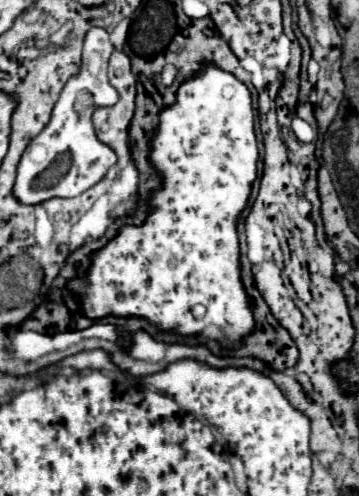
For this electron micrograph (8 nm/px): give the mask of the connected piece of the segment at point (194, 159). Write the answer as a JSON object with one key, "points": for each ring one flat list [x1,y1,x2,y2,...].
{"points":[[207,64,203,74,187,80,179,86,177,90,177,100,173,104,173,108,165,108,161,112,161,124,159,124,159,132,157,136,153,136,153,156,149,156,153,160,153,166,157,168,157,172,161,172,163,176,163,188,153,196,151,204,153,210,147,216,143,226,125,226,121,228,121,234,117,238,113,238,105,248,101,248,99,252,91,254,91,270,87,278,75,278,69,282,69,288,73,292,77,292,81,296,81,304,83,304,83,312,89,318,103,318,109,314,117,314,117,316,143,316,147,320,151,320,155,326,159,326,161,330,177,330,179,334,201,334,209,324,215,324,221,334,223,340,229,346,239,346,239,340,249,334,253,330,253,314,249,308,249,298,245,294,245,288,241,284,241,274,239,274,239,240,235,236,237,232,237,218,241,214,241,210,247,204,249,192,251,192,251,184,257,176,257,158,259,158,259,150,257,150,257,138,255,138,255,130,253,130,253,108,251,108,251,94,247,90,245,84,241,84,233,74,219,70,213,64]]}

